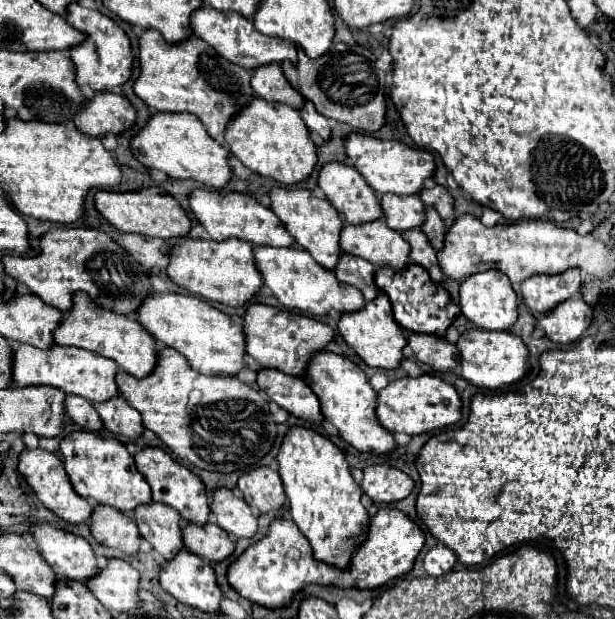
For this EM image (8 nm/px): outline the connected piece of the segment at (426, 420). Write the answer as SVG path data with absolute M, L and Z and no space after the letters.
M422 375L416 379L402 377L392 381L386 389L378 393L376 415L380 423L392 433L422 435L458 423L462 419L462 401L456 389L438 375Z

